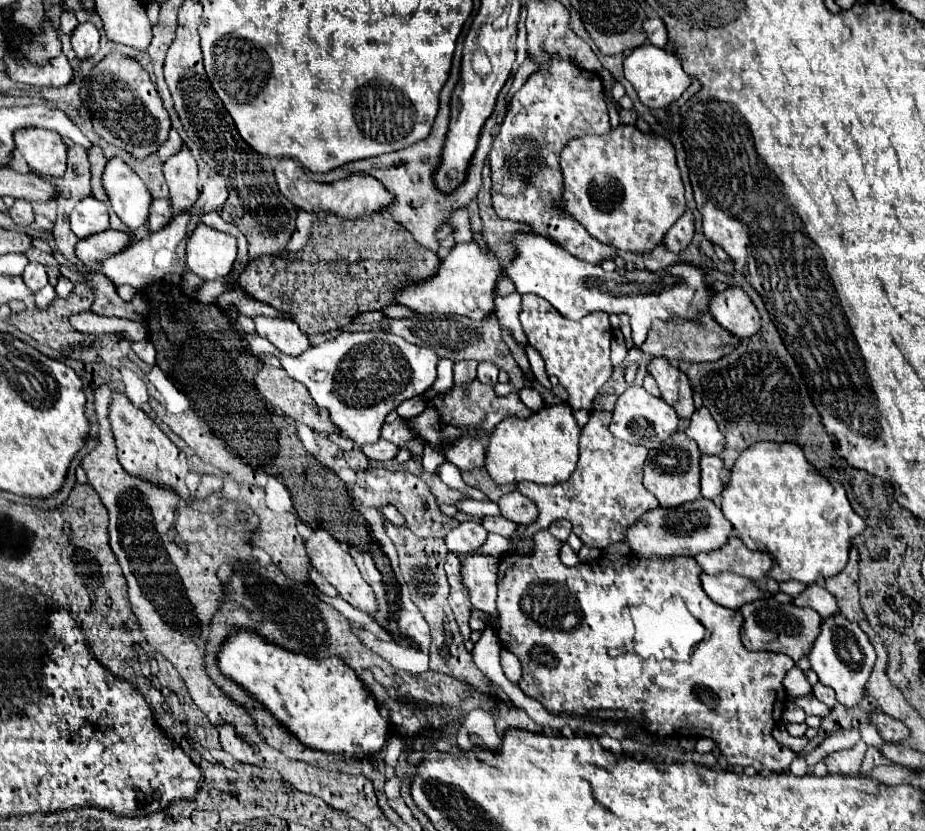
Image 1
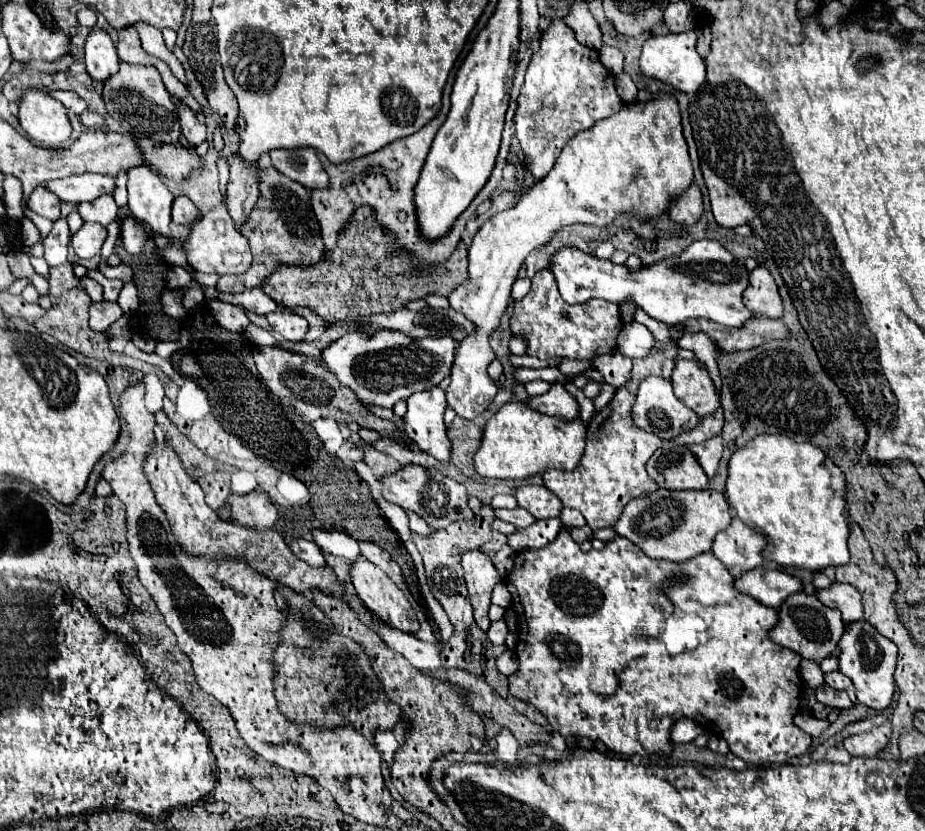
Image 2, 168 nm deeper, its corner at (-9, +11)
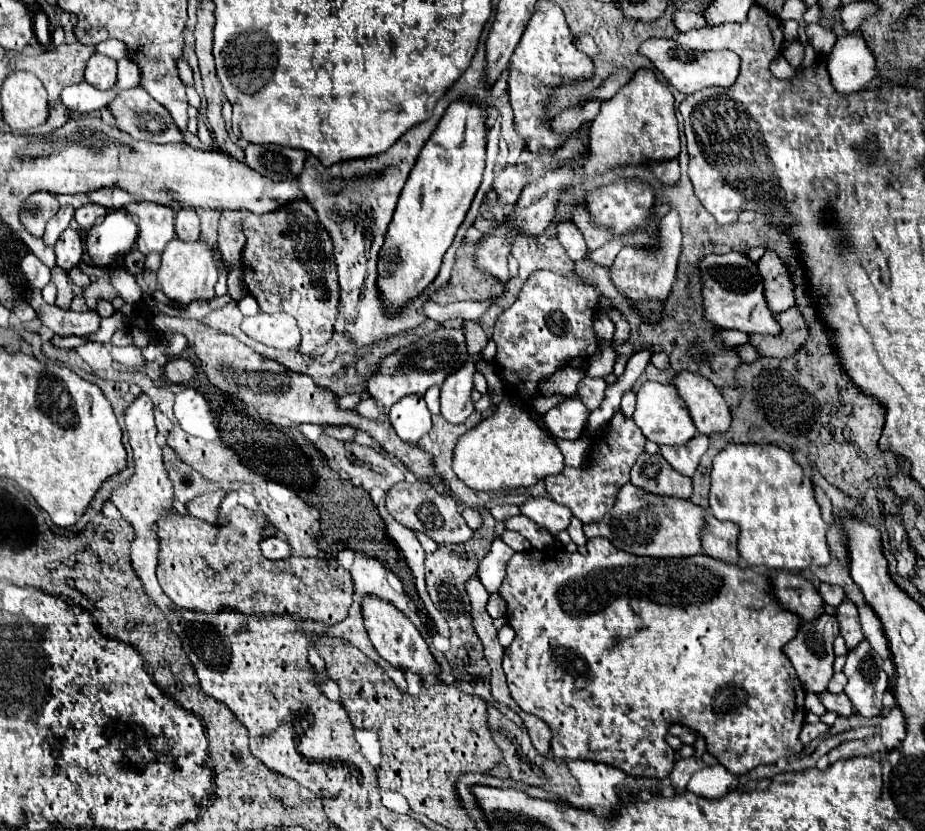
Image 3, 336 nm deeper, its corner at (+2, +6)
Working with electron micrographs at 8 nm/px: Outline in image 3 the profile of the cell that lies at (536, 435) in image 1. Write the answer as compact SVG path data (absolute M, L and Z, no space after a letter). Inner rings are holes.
M504 395L502 403L494 409L490 417L482 419L476 427L466 431L458 439L452 459L452 469L458 475L458 479L476 491L532 487L540 479L560 473L562 467L564 457L560 449L538 427L530 411L510 395Z

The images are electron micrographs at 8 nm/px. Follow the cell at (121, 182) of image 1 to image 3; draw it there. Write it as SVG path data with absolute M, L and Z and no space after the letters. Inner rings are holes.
M134 203L126 207L128 213L138 215L138 241L136 247L144 255L162 253L168 241L176 239L174 231L174 211L162 205Z

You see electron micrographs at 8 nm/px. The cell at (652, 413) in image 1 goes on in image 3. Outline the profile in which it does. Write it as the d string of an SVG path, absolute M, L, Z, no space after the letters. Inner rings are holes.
M648 381L640 387L636 397L638 397L638 403L634 411L634 423L642 429L646 439L658 445L684 445L696 435L694 421L688 413L686 403L680 399L676 385L662 385L656 381Z

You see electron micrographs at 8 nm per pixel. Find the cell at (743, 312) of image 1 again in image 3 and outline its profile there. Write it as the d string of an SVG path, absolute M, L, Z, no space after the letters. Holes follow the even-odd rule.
M768 249L764 257L758 261L758 269L766 281L766 299L774 313L782 313L796 305L794 283L790 279L790 271L784 265L778 251Z

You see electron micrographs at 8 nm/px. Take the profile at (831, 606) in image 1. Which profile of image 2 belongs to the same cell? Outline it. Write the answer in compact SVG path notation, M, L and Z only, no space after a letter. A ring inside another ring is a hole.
M833 582L829 588L825 590L817 590L815 596L831 608L837 608L843 616L845 622L853 622L853 620L863 620L863 612L861 612L861 596L859 592L849 586L849 584L841 584L841 582Z

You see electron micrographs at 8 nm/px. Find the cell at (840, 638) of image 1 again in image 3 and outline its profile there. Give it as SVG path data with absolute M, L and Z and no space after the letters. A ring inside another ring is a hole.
M862 641L846 655L844 673L848 675L844 693L854 703L854 709L864 717L880 715L882 695L888 689L888 675L882 669L880 655L868 645L868 641Z

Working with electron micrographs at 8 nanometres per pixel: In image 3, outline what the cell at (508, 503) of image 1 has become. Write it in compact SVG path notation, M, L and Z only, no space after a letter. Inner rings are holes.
M530 499L520 507L520 511L522 515L536 521L552 535L564 531L572 519L572 513L568 507L558 505L556 501L550 501L550 499Z

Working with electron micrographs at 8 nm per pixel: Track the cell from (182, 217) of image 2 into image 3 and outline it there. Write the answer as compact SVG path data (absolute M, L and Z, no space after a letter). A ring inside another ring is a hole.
M180 209L176 213L176 235L182 241L200 239L200 217L194 209Z

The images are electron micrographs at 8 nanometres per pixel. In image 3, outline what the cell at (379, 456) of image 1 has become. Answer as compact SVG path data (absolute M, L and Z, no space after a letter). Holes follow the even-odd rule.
M330 425L330 427L324 427L324 433L340 441L352 441L356 437L356 429L350 425Z

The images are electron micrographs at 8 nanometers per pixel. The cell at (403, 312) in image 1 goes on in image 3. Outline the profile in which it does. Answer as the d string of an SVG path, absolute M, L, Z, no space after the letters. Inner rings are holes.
M463 321L464 335L468 353L478 354L488 343L485 332L479 324L474 324L471 321Z

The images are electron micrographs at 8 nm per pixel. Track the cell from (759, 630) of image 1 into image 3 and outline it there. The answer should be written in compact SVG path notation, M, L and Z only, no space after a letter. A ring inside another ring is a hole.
M822 615L818 621L802 621L802 627L798 629L798 635L784 647L784 653L792 661L802 685L810 693L824 693L828 687L828 681L832 677L832 663L834 663L834 651L832 641L840 633L838 621L832 615Z

